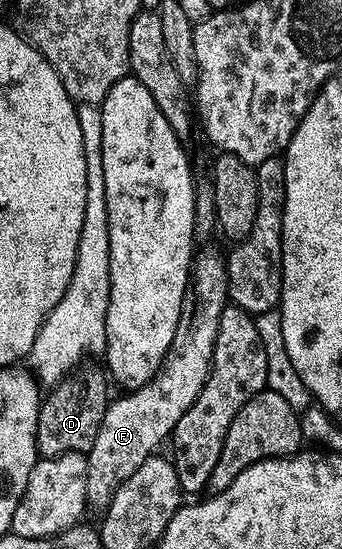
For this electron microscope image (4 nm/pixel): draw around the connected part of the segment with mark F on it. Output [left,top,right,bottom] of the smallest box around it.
[86,248,229,510]

